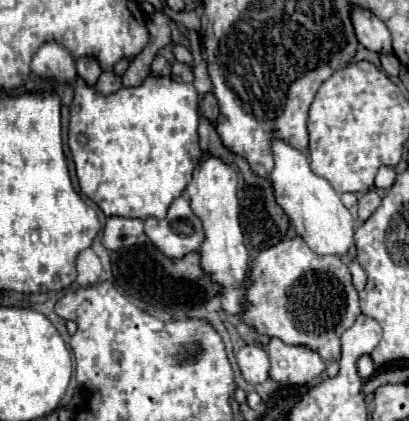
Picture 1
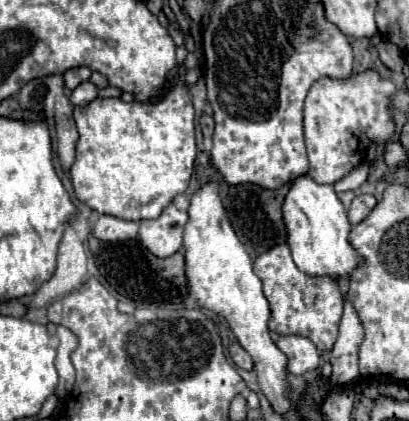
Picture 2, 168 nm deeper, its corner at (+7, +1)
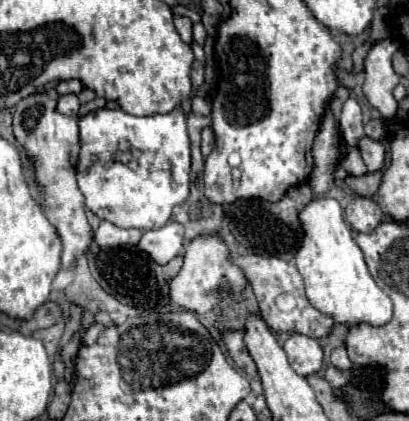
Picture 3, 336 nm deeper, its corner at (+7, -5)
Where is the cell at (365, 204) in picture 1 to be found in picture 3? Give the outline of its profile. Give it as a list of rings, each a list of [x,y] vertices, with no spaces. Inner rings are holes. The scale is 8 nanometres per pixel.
[[[357,196],[347,204],[345,218],[355,232],[369,232],[381,224],[383,212],[371,198]]]

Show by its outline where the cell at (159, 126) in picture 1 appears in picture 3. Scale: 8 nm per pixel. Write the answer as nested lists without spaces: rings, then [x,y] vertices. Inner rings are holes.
[[[101,108],[79,120],[79,132],[81,154],[76,180],[81,194],[85,196],[85,206],[97,216],[99,208],[103,208],[105,220],[113,224],[135,224],[135,228],[139,230],[147,228],[143,224],[151,224],[151,228],[161,228],[163,224],[167,224],[173,208],[185,202],[190,192],[191,150],[185,114],[175,108],[167,114],[133,116],[123,110]]]

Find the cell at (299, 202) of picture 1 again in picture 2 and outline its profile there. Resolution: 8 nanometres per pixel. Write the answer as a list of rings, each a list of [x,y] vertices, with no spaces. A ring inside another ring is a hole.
[[[307,174],[293,178],[289,184],[289,192],[283,200],[283,220],[287,228],[287,244],[299,270],[311,276],[327,274],[337,278],[349,276],[357,268],[359,256],[347,240],[351,224],[333,186],[317,184]]]

